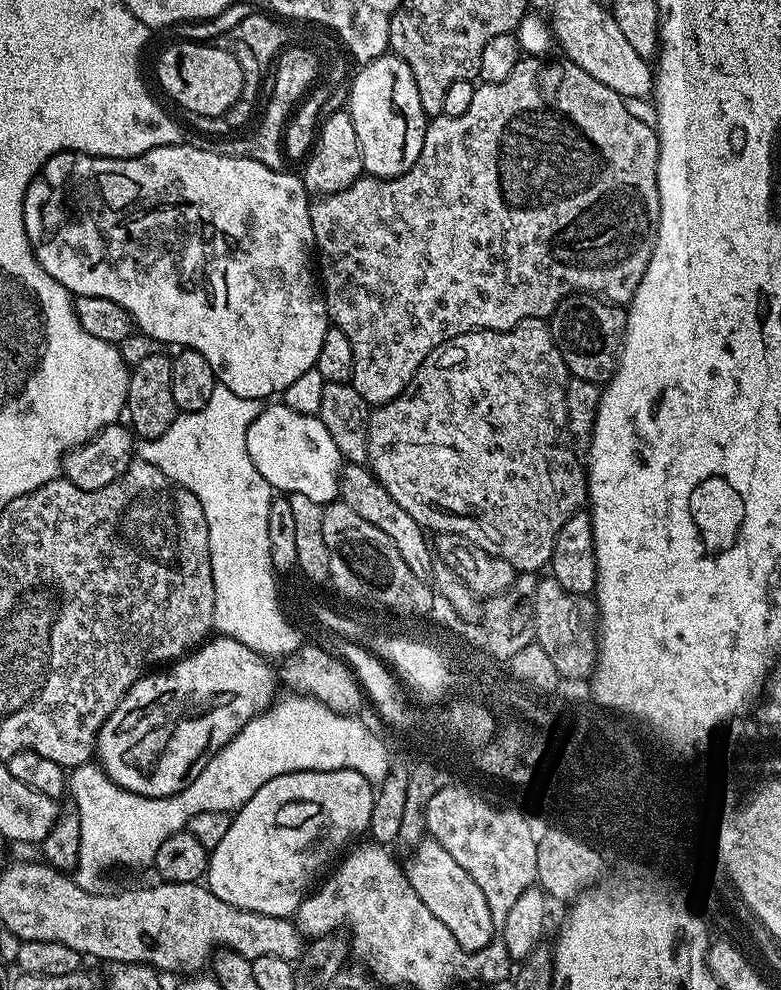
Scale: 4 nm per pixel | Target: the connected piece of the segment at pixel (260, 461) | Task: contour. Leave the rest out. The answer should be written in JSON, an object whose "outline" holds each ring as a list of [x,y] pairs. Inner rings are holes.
{"outline":[[[283,402],[269,403],[261,407],[256,420],[249,427],[246,449],[258,473],[266,478],[266,482],[277,493],[306,494],[306,498],[318,502],[321,506],[330,504],[339,497],[342,457],[338,446],[334,446],[334,438],[330,438],[330,430],[322,426],[319,415],[307,416],[301,412],[295,412],[287,408]]]}

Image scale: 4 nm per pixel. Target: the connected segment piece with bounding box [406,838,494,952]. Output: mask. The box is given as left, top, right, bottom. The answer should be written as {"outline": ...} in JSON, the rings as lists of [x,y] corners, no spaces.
{"outline":[[[434,839],[421,840],[409,856],[412,857],[408,864],[406,862],[406,875],[414,894],[426,902],[426,910],[430,910],[430,914],[434,914],[468,952],[477,952],[491,944],[494,939],[492,911],[478,882],[474,882],[474,878],[470,878],[470,874],[466,874],[466,870],[462,870],[454,857]]]}

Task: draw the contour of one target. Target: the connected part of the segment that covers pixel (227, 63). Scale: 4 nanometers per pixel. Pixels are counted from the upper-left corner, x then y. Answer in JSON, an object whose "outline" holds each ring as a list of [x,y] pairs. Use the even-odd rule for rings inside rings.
{"outline":[[[215,43],[208,44],[172,44],[160,56],[160,61],[156,64],[156,76],[160,79],[160,84],[164,87],[164,92],[180,108],[185,108],[188,112],[193,112],[196,116],[220,116],[227,117],[230,106],[238,102],[242,94],[242,66],[226,50],[217,48]]]}

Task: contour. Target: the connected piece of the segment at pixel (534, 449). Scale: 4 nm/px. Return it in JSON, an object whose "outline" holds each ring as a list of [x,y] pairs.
{"outline":[[[543,319],[523,320],[505,332],[477,328],[475,332],[458,334],[442,342],[442,346],[424,359],[400,395],[371,409],[368,417],[368,464],[372,474],[388,491],[390,498],[394,498],[394,502],[398,502],[398,506],[402,506],[402,510],[406,510],[406,514],[410,514],[410,518],[429,533],[453,532],[465,536],[470,542],[482,546],[482,550],[506,558],[506,562],[515,566],[517,573],[536,572],[551,561],[558,530],[562,530],[569,518],[585,507],[588,499],[586,468],[572,449],[572,438],[568,434],[566,386],[569,379],[568,363],[552,337],[551,327]]]}

